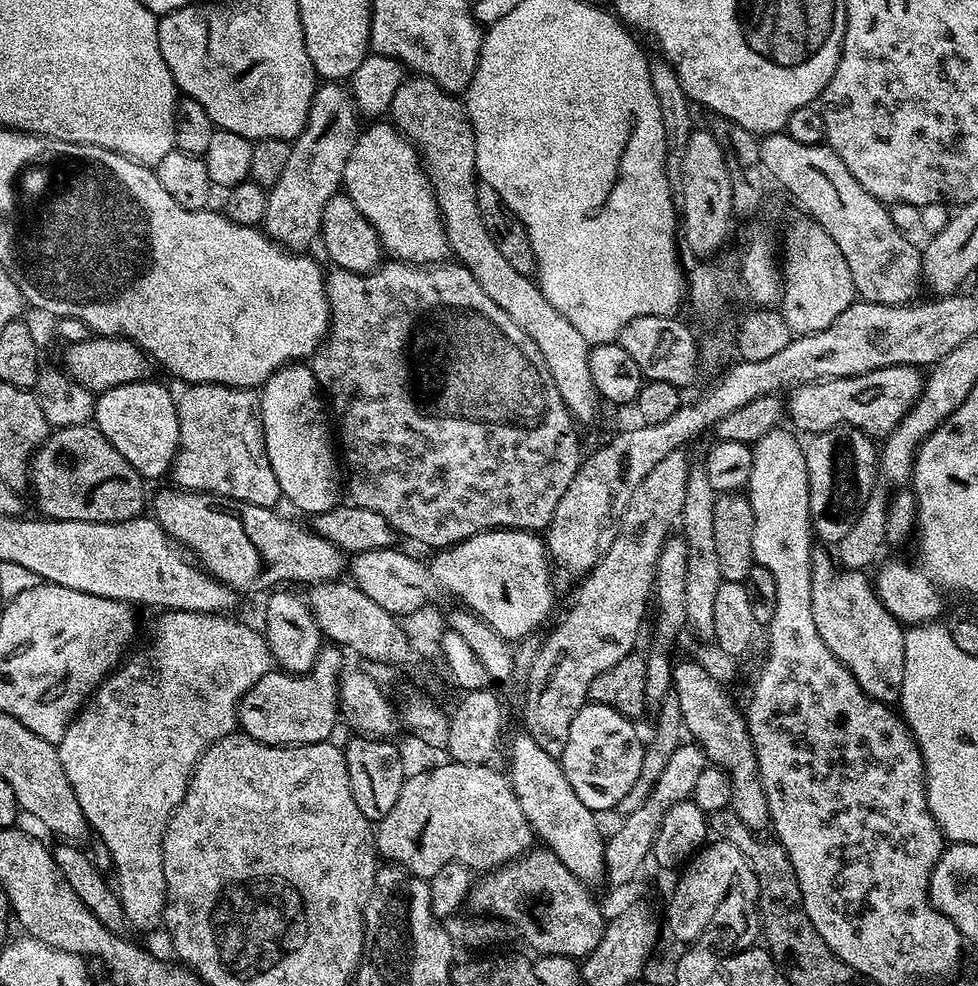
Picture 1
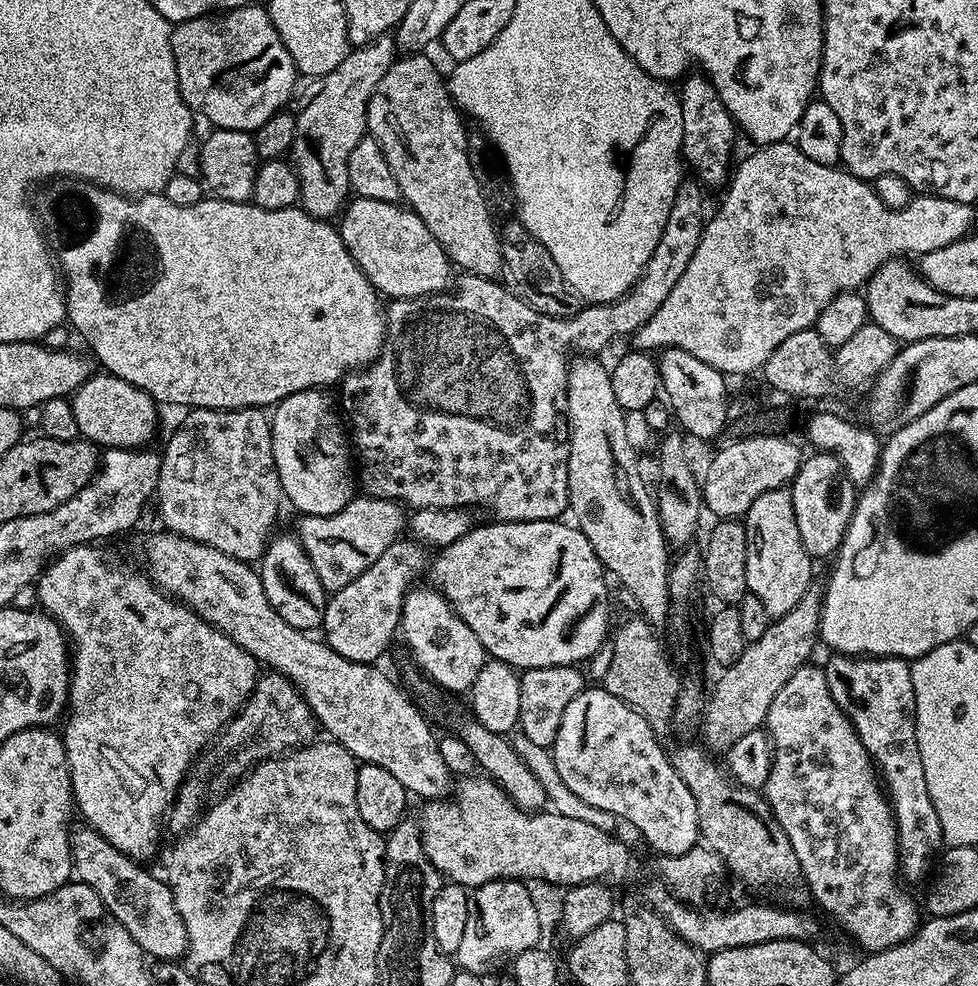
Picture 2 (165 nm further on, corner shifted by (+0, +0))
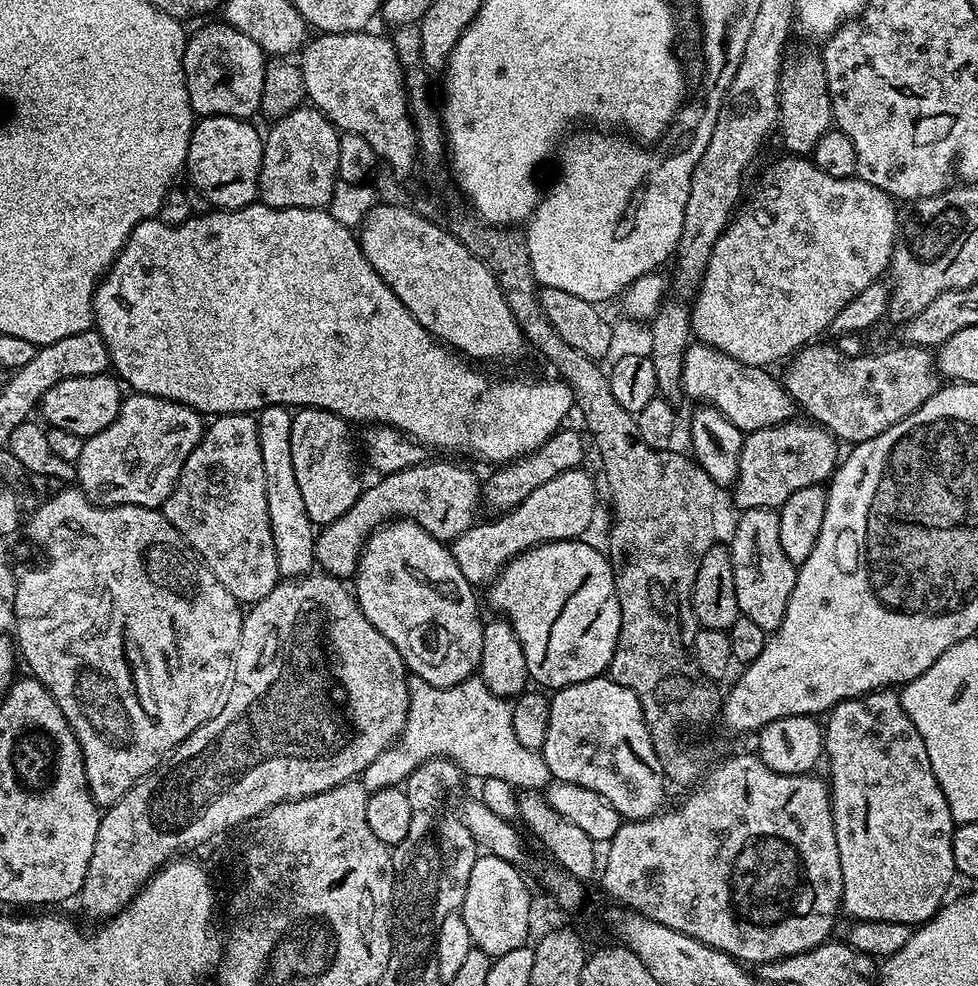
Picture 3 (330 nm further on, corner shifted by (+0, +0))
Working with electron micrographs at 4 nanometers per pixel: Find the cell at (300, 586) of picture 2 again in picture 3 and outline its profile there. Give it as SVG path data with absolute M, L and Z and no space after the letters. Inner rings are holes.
M275 404L260 409L256 416L258 426L258 447L262 449L262 470L266 474L266 510L270 514L270 526L274 534L274 554L278 558L278 570L281 577L299 578L307 576L316 564L317 529L306 514L306 505L302 499L302 490L298 478L294 478L294 454L290 454L290 430L293 413L283 404Z

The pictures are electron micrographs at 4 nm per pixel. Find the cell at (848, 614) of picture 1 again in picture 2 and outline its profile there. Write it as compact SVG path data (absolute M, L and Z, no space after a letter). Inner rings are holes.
M832 654L829 657L822 664L826 686L830 686L834 702L838 702L854 726L862 746L866 746L888 802L892 805L892 817L896 820L900 843L900 872L905 881L920 880L927 874L936 851L937 856L941 851L944 839L942 822L938 822L938 810L934 810L934 802L930 802L930 790L926 790L922 754L918 754L911 663L896 656Z

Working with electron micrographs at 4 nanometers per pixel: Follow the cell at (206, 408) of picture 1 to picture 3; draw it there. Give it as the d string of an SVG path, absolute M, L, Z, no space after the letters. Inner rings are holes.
M229 412L217 415L213 420L216 421L213 424L209 423L205 427L198 446L194 446L194 450L190 450L190 458L186 458L186 462L180 471L180 477L176 479L176 487L172 489L171 494L166 498L166 502L162 505L162 511L166 519L180 531L180 537L204 561L204 565L214 574L214 578L218 578L218 582L222 582L222 586L226 586L226 590L230 590L230 594L237 602L244 606L251 606L258 603L262 598L266 598L266 594L270 594L270 590L274 590L282 580L278 570L278 558L274 554L274 534L270 526L270 514L266 510L266 474L262 470L262 449L258 447L256 416L243 412Z

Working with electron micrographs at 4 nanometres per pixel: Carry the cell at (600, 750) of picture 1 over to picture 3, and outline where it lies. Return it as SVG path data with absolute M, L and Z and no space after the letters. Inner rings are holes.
M603 674L592 677L588 681L566 685L565 688L561 688L551 693L550 726L546 726L546 742L542 749L542 755L546 762L546 766L549 767L553 781L574 783L576 786L584 786L587 790L594 791L594 793L604 798L625 821L649 820L651 816L655 816L657 812L661 811L663 804L660 803L664 800L664 784L666 785L666 777L664 771L660 769L658 754L654 754L654 746L652 745L652 739L650 738L650 730L646 726L646 718L642 714L642 706L638 702L634 690L626 690L626 686L614 682L607 675Z

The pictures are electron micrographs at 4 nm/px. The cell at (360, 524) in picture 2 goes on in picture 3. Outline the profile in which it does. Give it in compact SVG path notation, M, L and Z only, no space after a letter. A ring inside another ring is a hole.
M430 460L410 466L406 470L381 475L380 481L373 488L365 487L361 491L354 506L350 506L350 510L346 510L342 518L323 525L319 529L316 537L316 564L321 573L337 578L351 577L356 571L356 563L360 560L364 543L372 537L372 533L377 528L382 528L393 520L415 520L416 524L422 526L422 530L429 532L435 540L445 542L456 540L464 531L477 523L476 507L481 507L482 504L481 481L479 479L476 481L475 474L460 464L447 464L444 460Z

